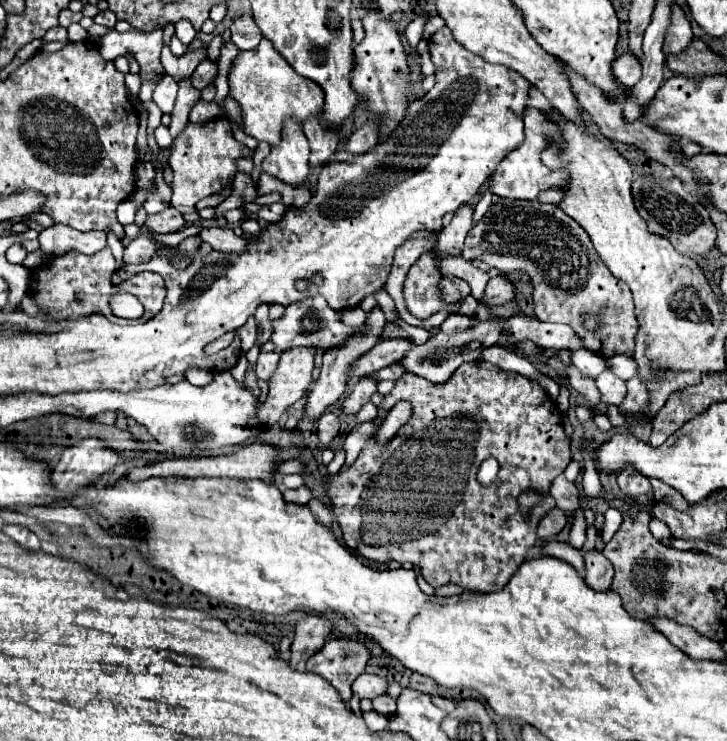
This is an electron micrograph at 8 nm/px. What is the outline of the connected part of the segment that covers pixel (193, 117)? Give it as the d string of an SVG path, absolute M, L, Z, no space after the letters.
M200 99L192 108L189 121L191 123L205 123L221 116L220 107L214 102L206 102Z

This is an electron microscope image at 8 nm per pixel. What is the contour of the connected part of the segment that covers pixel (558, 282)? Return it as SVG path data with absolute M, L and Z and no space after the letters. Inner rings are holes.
M498 198L486 216L474 224L468 232L462 256L468 262L484 262L502 274L526 274L534 286L534 312L540 322L562 322L570 324L574 332L584 340L584 348L596 352L598 356L610 358L614 354L632 354L634 352L634 336L638 332L638 322L634 316L632 292L626 282L616 280L616 276L606 268L606 264L598 258L588 234L584 228L574 222L558 204L542 204L538 200L510 200ZM596 316L598 328L588 330L584 326L584 318Z

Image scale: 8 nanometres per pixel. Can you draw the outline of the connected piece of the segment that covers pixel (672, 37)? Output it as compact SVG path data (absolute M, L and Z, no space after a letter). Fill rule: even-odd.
M674 6L672 12L672 24L666 32L666 42L664 42L664 52L666 54L680 54L680 50L688 48L694 40L690 20L686 18L684 10L680 6Z

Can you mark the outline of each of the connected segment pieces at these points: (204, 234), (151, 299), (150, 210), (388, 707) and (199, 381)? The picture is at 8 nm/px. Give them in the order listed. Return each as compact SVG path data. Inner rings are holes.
M202 228L198 234L204 242L210 242L214 250L242 254L246 250L246 240L236 236L230 228Z
M140 272L128 280L124 280L124 292L130 292L138 296L138 300L144 306L144 318L152 318L162 310L164 298L166 298L166 288L162 276L154 272Z
M154 190L154 194L150 194L148 196L148 200L144 202L144 210L146 210L146 214L158 214L158 212L162 212L166 206L162 204L162 200L160 200L160 196L158 196L158 192Z
M388 694L374 698L372 704L375 711L390 718L397 712L396 701L388 696Z
M188 370L186 380L194 386L204 386L204 384L212 382L212 372L208 372L208 370Z

